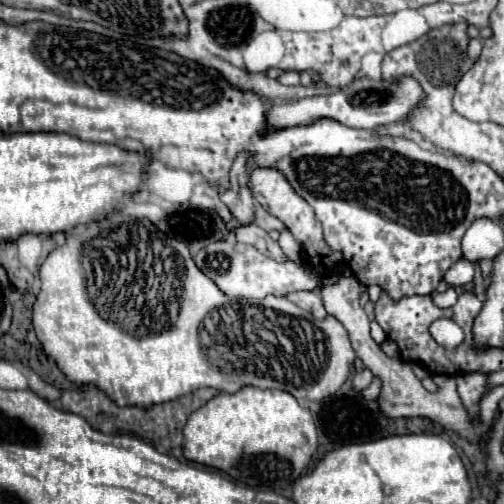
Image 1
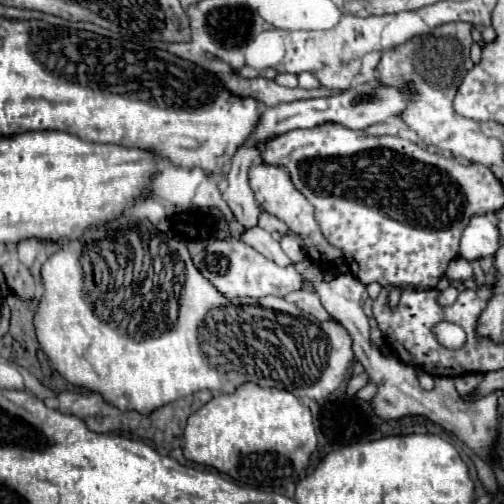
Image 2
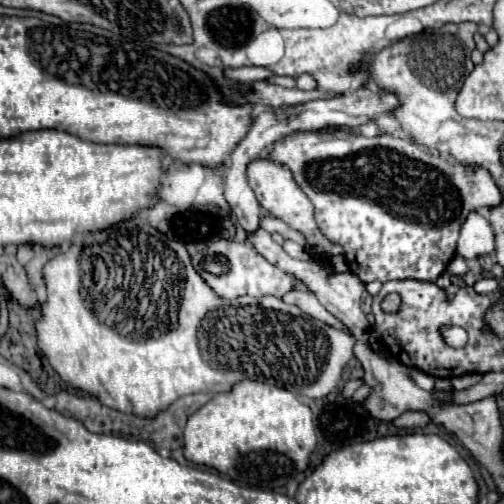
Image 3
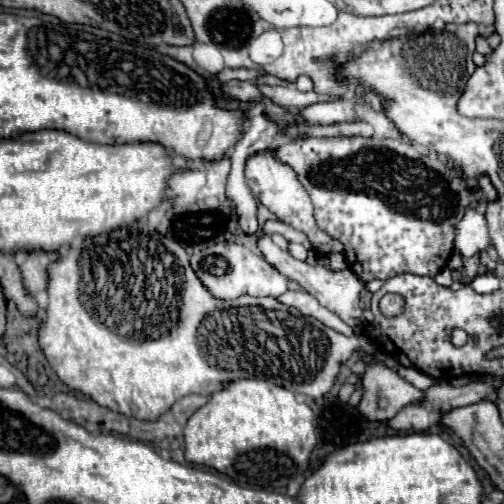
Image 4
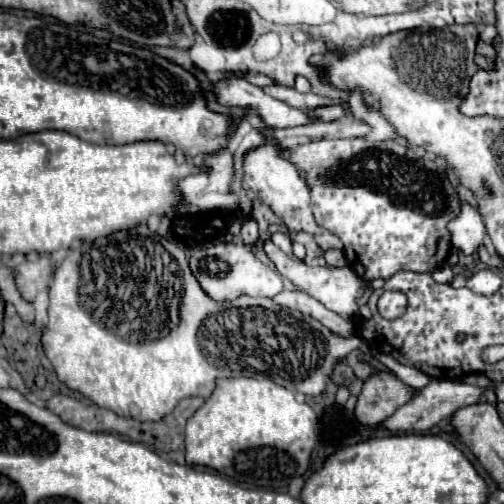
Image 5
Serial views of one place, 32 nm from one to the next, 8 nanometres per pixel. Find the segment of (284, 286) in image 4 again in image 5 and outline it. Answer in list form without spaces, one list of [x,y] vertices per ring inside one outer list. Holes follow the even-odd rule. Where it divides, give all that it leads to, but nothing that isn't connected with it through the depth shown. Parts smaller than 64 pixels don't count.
[[[216,244],[196,250],[190,256],[190,270],[204,292],[216,302],[236,300],[238,296],[274,296],[284,290],[282,276],[254,256],[246,246],[238,244]]]

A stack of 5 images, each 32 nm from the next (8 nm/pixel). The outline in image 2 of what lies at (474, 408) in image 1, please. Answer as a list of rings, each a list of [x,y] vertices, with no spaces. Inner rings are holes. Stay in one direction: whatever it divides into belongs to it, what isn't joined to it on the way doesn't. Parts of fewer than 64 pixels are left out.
[[[464,374],[464,376],[456,376],[454,378],[454,384],[456,384],[456,390],[464,396],[468,396],[482,380],[482,374]]]

